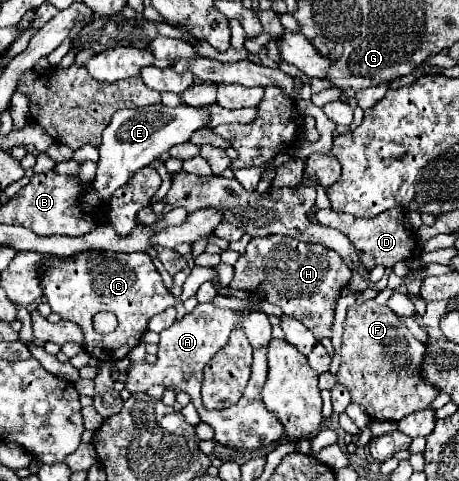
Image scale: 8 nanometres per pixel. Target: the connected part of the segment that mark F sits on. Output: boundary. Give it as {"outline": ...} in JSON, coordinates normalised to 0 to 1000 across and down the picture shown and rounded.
{"outline":[[[815,622],[758,642],[741,738],[745,755],[732,775],[736,796],[749,800],[767,834],[789,842],[819,875],[871,875],[902,854],[928,850],[954,821],[954,809],[924,800],[911,784],[924,717],[898,701],[867,655],[824,634]]]}

